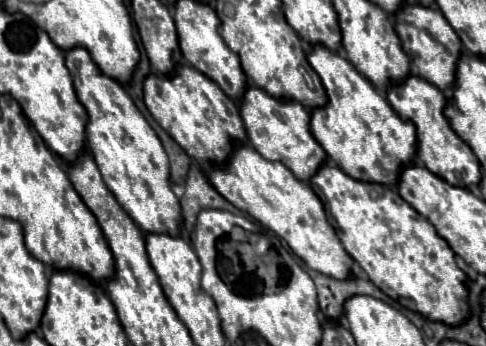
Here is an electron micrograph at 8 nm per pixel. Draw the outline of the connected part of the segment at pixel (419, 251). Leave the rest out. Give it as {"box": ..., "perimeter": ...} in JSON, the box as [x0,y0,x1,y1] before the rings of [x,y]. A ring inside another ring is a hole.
{"box":[310,164,468,324],"perimeter":[[[322,164],[318,172],[310,178],[310,188],[318,194],[318,198],[324,204],[328,222],[336,230],[336,236],[340,238],[346,252],[362,266],[362,270],[368,274],[368,278],[390,298],[406,306],[408,310],[420,312],[422,316],[430,320],[438,320],[444,324],[462,324],[468,318],[468,306],[466,306],[466,274],[458,268],[454,260],[452,248],[442,240],[434,226],[420,216],[410,204],[406,204],[398,192],[394,192],[390,186],[374,184],[374,182],[362,182],[352,176],[348,176],[342,168]]]}

